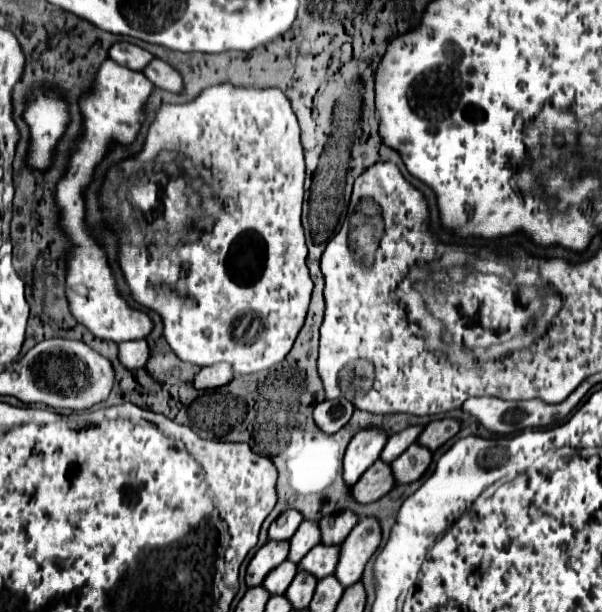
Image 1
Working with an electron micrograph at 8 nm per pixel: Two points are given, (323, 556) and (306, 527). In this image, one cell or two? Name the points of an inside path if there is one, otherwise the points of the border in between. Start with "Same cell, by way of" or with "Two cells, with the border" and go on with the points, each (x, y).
Two cells, with the border (297, 564), (310, 552), (310, 549), (313, 549), (314, 547), (316, 547), (316, 545), (321, 544)

